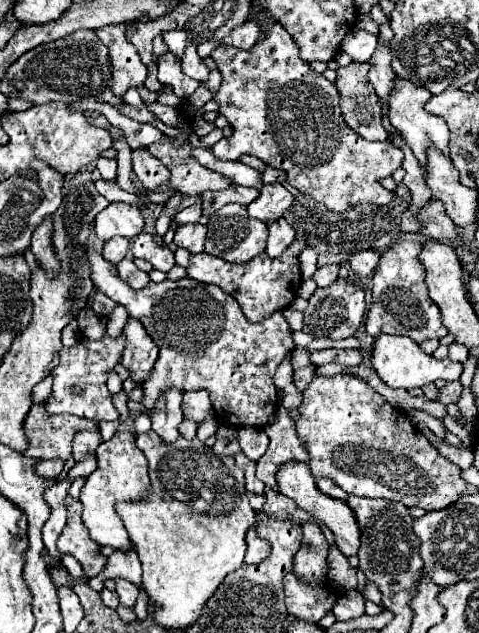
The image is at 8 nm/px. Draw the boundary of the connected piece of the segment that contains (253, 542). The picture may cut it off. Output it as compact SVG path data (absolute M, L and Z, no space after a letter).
M254 527L248 529L248 533L246 533L246 543L248 543L248 551L246 551L244 563L260 563L262 559L268 557L270 545L268 545L266 541L262 541L262 539L256 535Z

